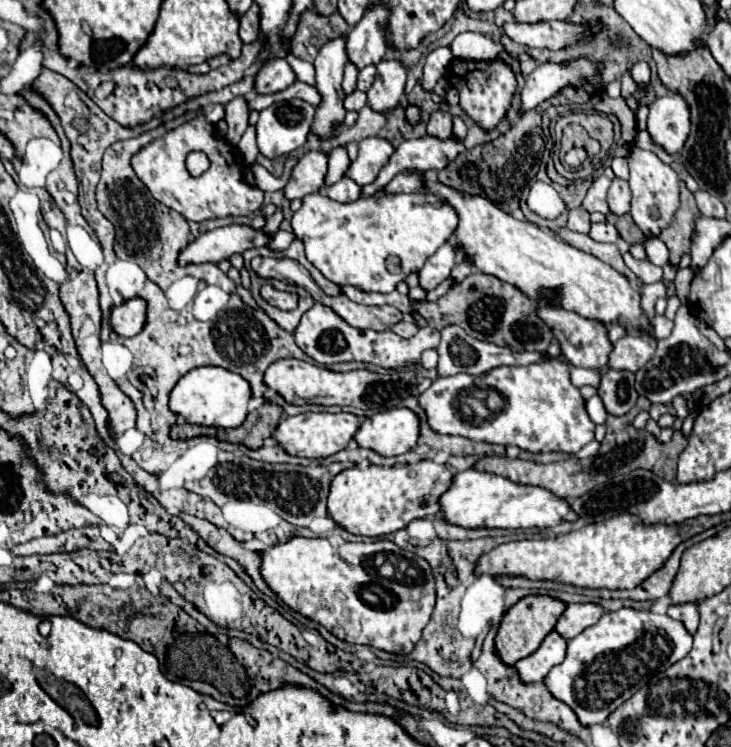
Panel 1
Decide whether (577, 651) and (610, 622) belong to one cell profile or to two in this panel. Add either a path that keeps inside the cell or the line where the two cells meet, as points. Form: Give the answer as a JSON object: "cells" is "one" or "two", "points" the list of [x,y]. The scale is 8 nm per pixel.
{"cells":"one","points":[[600,643]]}

